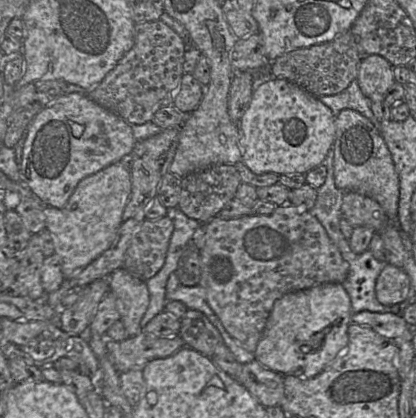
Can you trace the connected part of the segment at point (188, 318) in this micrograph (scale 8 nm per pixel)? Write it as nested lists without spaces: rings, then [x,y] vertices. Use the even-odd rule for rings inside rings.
[[[187,309],[181,318],[179,336],[188,346],[208,357],[212,357],[215,348],[223,342],[216,327],[200,311]]]

